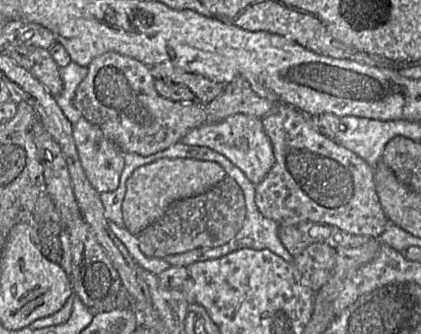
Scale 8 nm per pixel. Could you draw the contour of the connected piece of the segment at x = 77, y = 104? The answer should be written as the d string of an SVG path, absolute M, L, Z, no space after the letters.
M107 52L92 59L86 77L75 91L73 106L122 153L149 156L179 142L189 131L203 124L216 123L234 114L262 118L280 104L259 97L245 79L226 84L221 94L207 104L168 100L156 92L154 83L147 65Z

